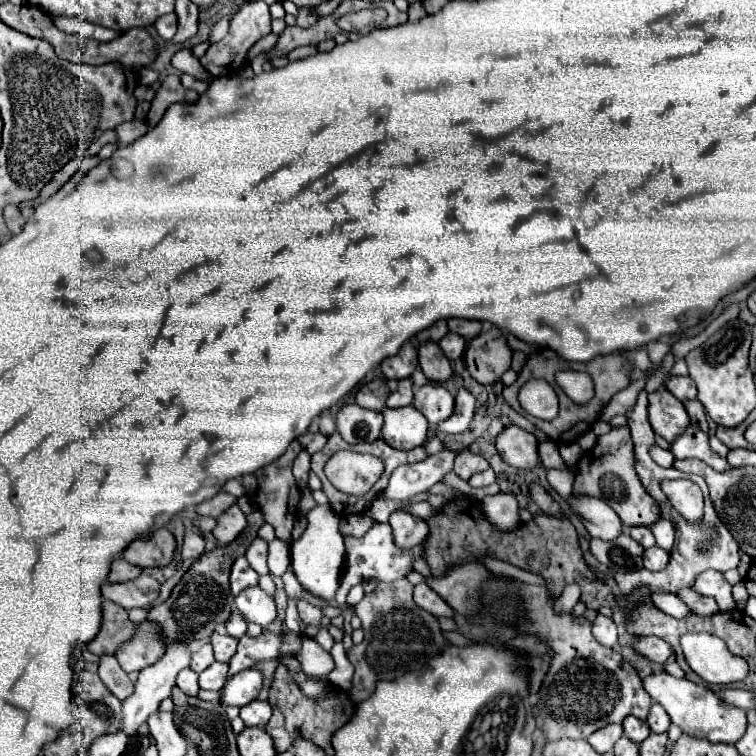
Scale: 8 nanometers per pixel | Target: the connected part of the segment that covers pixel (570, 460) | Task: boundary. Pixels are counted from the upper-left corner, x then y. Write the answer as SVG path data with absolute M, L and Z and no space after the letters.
M575 442L573 444L563 444L559 448L559 452L561 452L561 456L563 456L563 460L565 460L567 466L575 466L577 460L579 460L579 456L581 456L581 448Z

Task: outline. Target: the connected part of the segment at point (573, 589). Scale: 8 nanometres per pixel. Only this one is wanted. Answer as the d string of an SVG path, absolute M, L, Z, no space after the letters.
M569 584L563 590L563 594L557 598L557 606L555 608L559 608L559 612L561 610L569 610L579 602L579 598L581 598L581 588L577 584Z

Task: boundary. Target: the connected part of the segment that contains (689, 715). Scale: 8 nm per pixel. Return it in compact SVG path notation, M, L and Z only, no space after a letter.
M671 674L647 676L643 680L643 686L645 686L647 694L667 710L671 722L677 724L681 728L681 732L687 736L703 738L713 744L717 744L717 742L735 744L741 738L741 734L745 732L745 726L747 726L745 712L735 706L727 706L723 700L717 698L715 692L711 692L705 686L699 686L689 680L677 680Z

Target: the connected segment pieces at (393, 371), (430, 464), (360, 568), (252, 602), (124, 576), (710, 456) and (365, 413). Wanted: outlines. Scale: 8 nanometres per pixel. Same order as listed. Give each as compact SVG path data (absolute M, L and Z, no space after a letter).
M407 342L395 356L381 362L381 372L387 380L403 380L417 368L417 350Z
M441 450L439 454L429 456L421 462L399 466L393 472L385 492L379 498L405 502L405 500L409 500L421 492L427 492L431 486L441 482L441 478L453 468L455 456L457 456L457 452Z
M375 522L373 528L363 534L363 536L345 536L345 572L339 584L339 590L335 594L335 600L339 604L345 604L345 596L351 590L351 586L355 584L363 584L369 580L377 580L377 582L393 582L399 578L405 578L405 574L411 570L411 560L415 556L421 556L423 544L419 544L415 550L399 550L393 544L393 534L391 534L391 526L389 524L379 524Z
M249 586L247 590L239 592L235 596L235 608L247 622L257 622L263 628L267 628L277 616L273 598L259 586Z
M115 556L111 562L111 572L107 576L109 582L125 582L125 580L133 580L141 574L139 566L133 566L129 562L125 562L121 556Z
M689 426L671 446L671 452L675 454L675 458L697 458L705 464L709 464L713 470L723 472L727 470L727 460L717 456L715 452L711 452L709 444L707 444L707 434L701 432L697 426Z
M349 404L339 410L335 422L337 422L337 432L345 442L359 444L359 442L375 442L379 438L383 416L381 412Z

